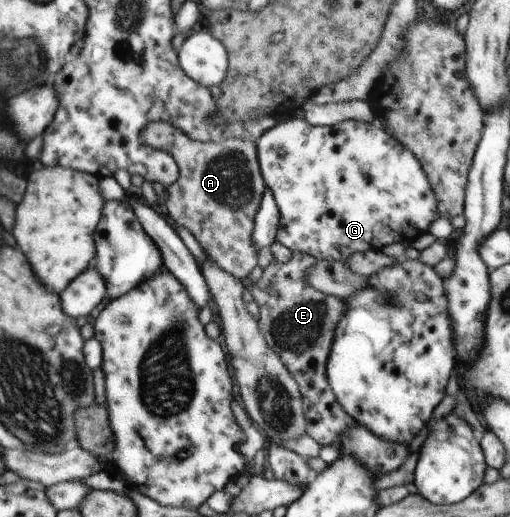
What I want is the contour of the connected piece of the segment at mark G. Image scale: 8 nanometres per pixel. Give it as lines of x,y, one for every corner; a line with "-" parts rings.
292,116
290,119
281,120
273,128
267,130
256,142
259,169
265,182
266,188
274,197
280,213
279,227
276,233
276,242
285,246
289,251
296,251
309,254
317,261
333,260
345,261
357,252
382,251
383,248
393,243
411,244
417,237
428,233
430,225
440,218
438,205
432,187
429,185
426,173
423,171
417,157
410,149
403,147
395,138
390,135
375,121
372,123
361,123
355,120
344,122
327,127
311,127
304,118

